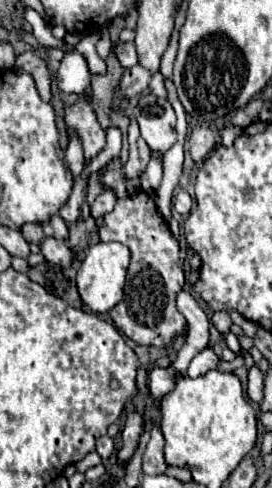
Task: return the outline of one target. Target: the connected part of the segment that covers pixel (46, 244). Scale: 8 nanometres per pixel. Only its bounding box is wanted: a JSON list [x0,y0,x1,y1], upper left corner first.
[39,236,73,266]

